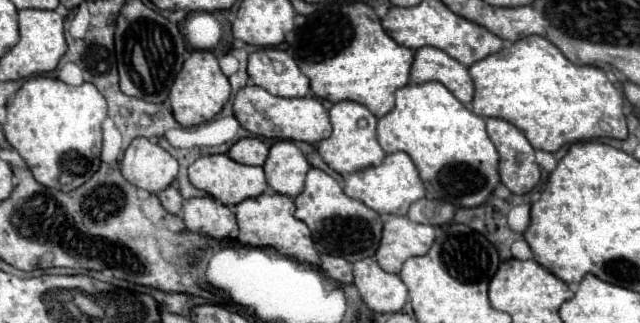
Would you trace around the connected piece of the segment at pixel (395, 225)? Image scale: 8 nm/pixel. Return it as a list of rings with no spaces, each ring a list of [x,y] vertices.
[[[389,215],[385,225],[383,225],[383,237],[381,237],[381,243],[379,243],[379,249],[375,253],[375,259],[379,263],[379,267],[387,273],[399,273],[403,263],[409,259],[409,257],[415,257],[415,255],[425,255],[429,251],[429,247],[433,245],[435,241],[435,229],[431,225],[421,225],[421,223],[415,223],[411,221],[409,217],[399,217],[399,215]]]

